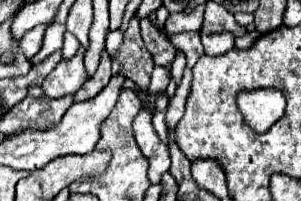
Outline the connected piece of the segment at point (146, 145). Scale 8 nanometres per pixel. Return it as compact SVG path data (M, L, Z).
M141 110L133 122L133 134L141 152L149 160L151 184L159 184L161 176L169 170L169 150L167 150L167 144L155 132L151 118L153 118L153 112Z

